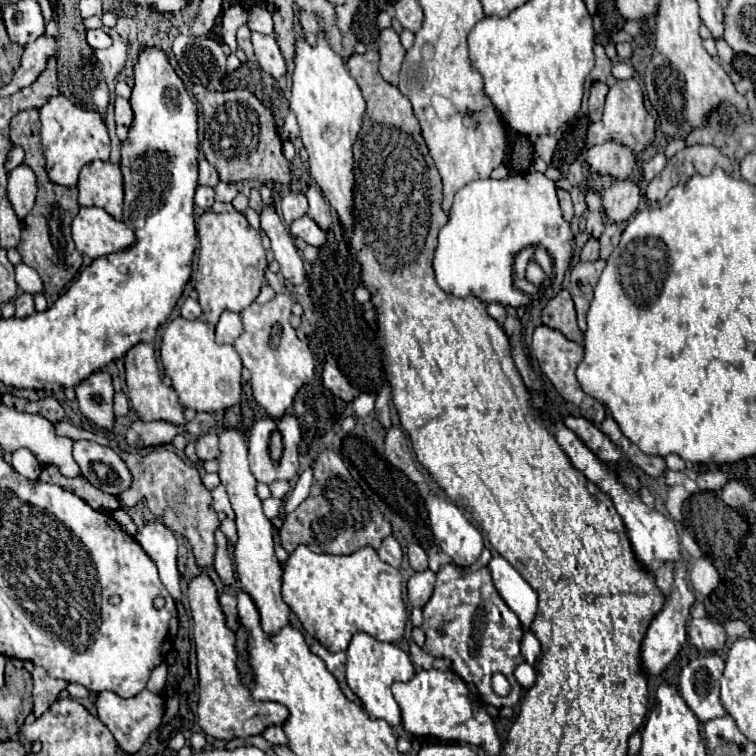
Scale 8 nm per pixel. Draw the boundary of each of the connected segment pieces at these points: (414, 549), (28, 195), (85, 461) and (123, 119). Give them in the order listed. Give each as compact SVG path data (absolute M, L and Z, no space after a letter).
M410 544L410 546L408 546L408 560L410 560L410 566L412 566L416 572L428 568L428 556L426 556L426 552L422 550L420 544Z
M18 166L12 170L8 178L8 188L6 188L10 206L18 220L22 222L24 216L32 210L34 198L36 198L36 176L28 166Z
M74 440L72 452L82 470L82 476L102 492L118 496L130 486L130 470L112 448L90 440Z
M118 96L114 106L116 106L116 124L130 126L132 124L132 108L130 108L130 102Z

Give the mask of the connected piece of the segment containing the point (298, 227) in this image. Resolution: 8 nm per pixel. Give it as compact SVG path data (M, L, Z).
M302 216L300 220L290 224L290 234L292 238L302 238L306 244L320 248L326 242L326 232L322 232L318 228L318 224L314 220L310 220L308 216Z

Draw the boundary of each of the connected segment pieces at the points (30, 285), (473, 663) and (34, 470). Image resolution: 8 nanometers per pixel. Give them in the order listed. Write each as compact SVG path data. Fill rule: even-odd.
M24 262L16 264L14 266L14 276L16 276L16 284L28 292L28 294L38 294L38 292L44 292L44 284L38 276L38 272L30 266L26 266Z
M452 564L442 566L436 574L436 590L424 606L422 630L426 634L426 644L422 646L422 650L436 658L450 658L454 672L462 680L474 682L486 702L502 708L514 706L520 700L522 686L514 678L514 668L524 662L524 656L520 652L522 624L496 592L488 568L462 572ZM496 672L504 674L512 684L512 692L504 698L496 696L490 686L490 678Z
M20 448L20 450L16 450L12 454L12 468L18 474L22 474L24 478L28 478L28 480L36 480L40 470L42 470L42 466L34 458L34 454L30 450L26 450L26 448Z

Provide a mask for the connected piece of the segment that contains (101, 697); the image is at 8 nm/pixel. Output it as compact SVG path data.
M146 688L144 692L138 692L132 698L120 698L114 692L100 692L96 694L96 710L98 710L98 718L108 726L118 746L126 754L136 754L150 736L150 732L160 726L164 714L164 700Z

